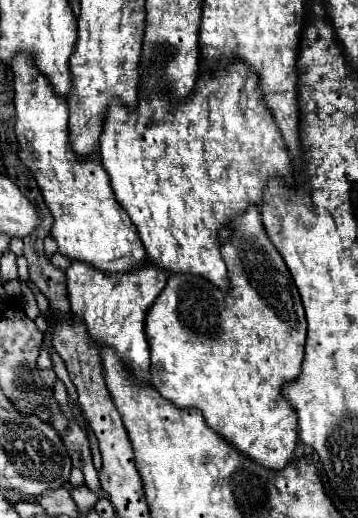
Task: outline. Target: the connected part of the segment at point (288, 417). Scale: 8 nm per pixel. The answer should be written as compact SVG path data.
M249 206L245 210L245 214L235 216L233 220L229 220L229 228L231 228L231 238L227 242L221 244L221 256L229 268L229 290L223 292L217 286L209 284L205 278L201 276L191 276L191 274L171 274L167 286L163 288L163 292L157 296L157 300L153 302L153 306L149 308L145 320L145 333L150 348L150 375L151 384L161 392L163 398L167 398L169 402L173 402L179 408L197 408L201 410L205 422L217 432L221 434L227 442L231 442L239 452L247 454L249 458L253 458L257 464L271 468L271 470L279 470L285 468L291 458L293 458L293 450L297 444L297 414L291 408L291 404L283 398L281 388L285 382L295 380L299 370L301 370L301 360L303 360L303 348L305 348L305 336L307 336L307 320L305 320L305 310L299 298L299 292L293 284L293 278L285 266L285 260L281 258L281 254L277 252L277 248L273 246L273 242L269 240L263 222L261 222L261 214L257 210L257 206Z

